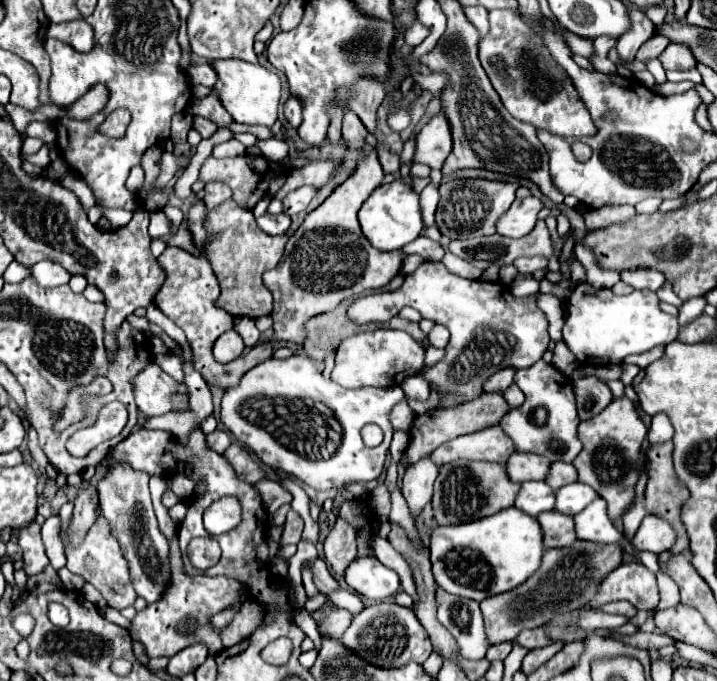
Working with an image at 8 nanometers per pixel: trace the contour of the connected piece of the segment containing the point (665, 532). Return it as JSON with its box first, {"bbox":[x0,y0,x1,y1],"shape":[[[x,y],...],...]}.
{"bbox":[632,516,676,552],"shape":[[[646,516],[638,528],[638,532],[632,538],[632,546],[640,552],[666,552],[672,548],[676,542],[676,532],[668,522],[656,518],[656,516]]]}

